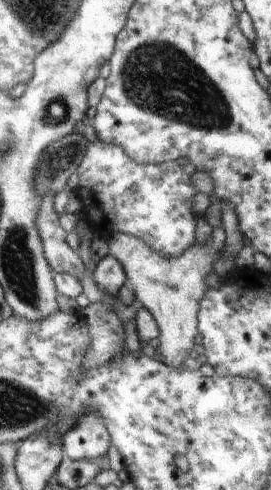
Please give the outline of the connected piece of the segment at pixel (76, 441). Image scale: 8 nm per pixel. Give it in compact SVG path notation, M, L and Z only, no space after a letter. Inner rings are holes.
M93 411L62 436L65 456L80 461L101 459L112 440L106 422Z

